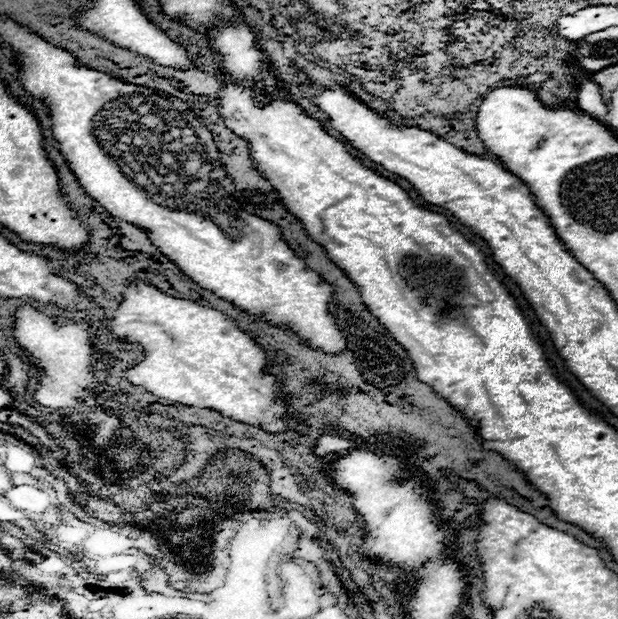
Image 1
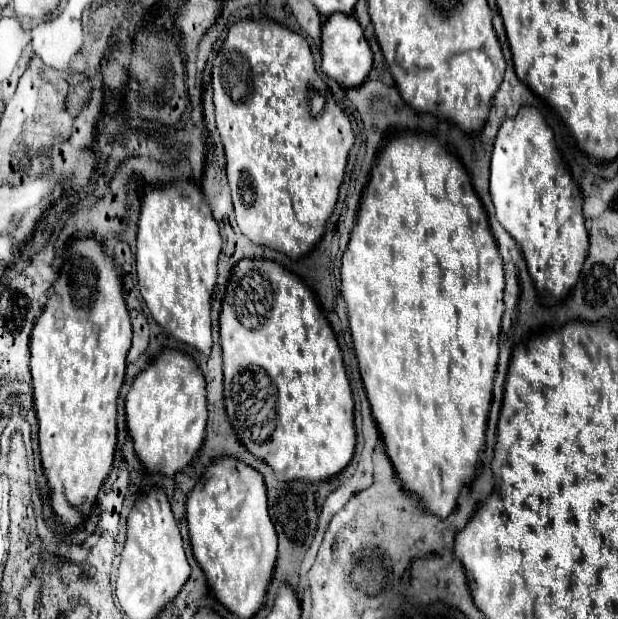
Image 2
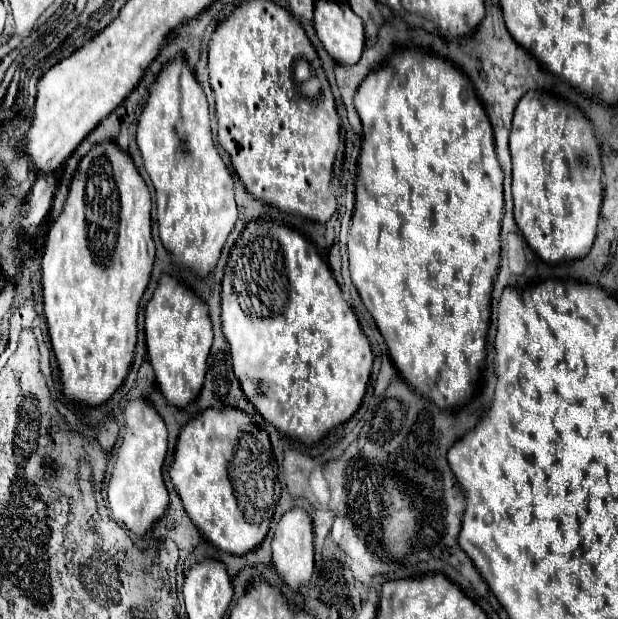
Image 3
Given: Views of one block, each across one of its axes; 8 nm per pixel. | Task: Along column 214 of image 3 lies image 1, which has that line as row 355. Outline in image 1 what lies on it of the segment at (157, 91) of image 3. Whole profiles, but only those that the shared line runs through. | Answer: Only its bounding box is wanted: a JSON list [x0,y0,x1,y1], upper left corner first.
[112,284,296,432]

